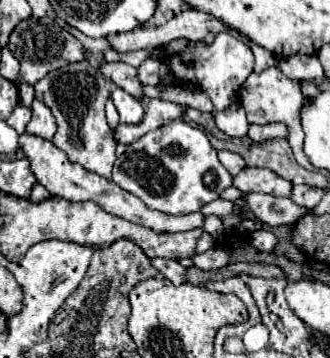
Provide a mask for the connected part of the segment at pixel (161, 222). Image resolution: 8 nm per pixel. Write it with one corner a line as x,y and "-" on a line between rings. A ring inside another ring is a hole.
23,133
19,137
19,143
21,143
21,151
27,155
27,159
31,163
33,175
55,197
61,197
61,199
67,199
67,201
95,201
107,213
113,213
113,215
123,217
127,221
133,221
137,225
149,227
155,233
179,233
179,231
191,231
191,229
203,227
205,215
201,215
201,213
167,215
167,213
161,213
161,211
147,209
147,205
139,197
135,197
133,193
127,193
125,189
119,189
119,185
115,185
113,181
107,181
101,175
95,175
91,171
85,171
79,163
71,163
67,159
67,155
61,149
57,149
47,139
41,139
41,137
33,137
33,135

